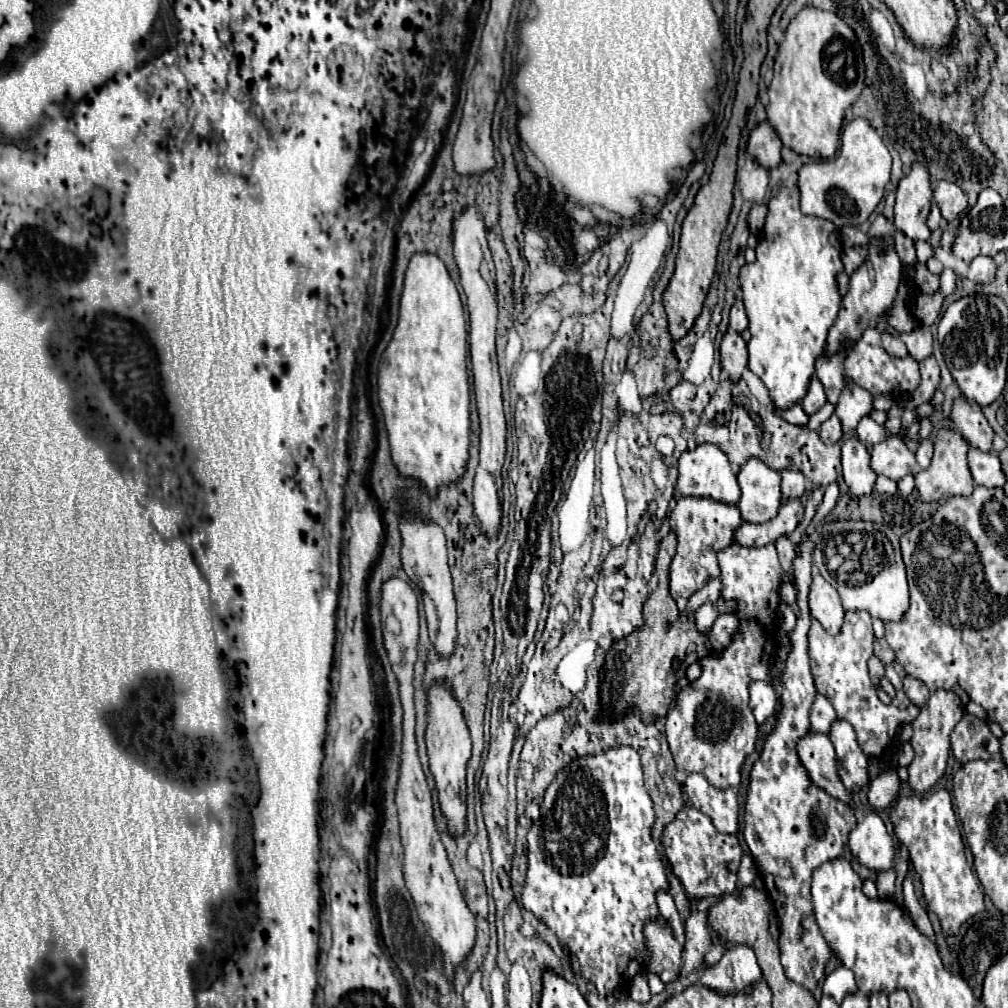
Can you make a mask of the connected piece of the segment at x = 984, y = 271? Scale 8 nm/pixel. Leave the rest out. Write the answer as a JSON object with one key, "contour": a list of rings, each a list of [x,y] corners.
{"contour":[[[975,257],[975,261],[971,261],[969,271],[967,271],[967,279],[973,283],[991,283],[995,279],[995,263],[991,257]]]}

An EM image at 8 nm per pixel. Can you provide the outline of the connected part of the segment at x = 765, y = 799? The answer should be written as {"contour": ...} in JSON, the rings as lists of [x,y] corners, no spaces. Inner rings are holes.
{"contour":[[[809,535],[795,545],[795,561],[793,561],[793,583],[797,589],[797,605],[799,617],[797,627],[789,635],[791,651],[785,661],[783,669],[783,685],[781,685],[781,699],[783,707],[777,717],[777,723],[767,737],[761,757],[755,761],[751,769],[751,783],[747,791],[745,803],[745,841],[755,859],[755,865],[765,881],[765,891],[773,899],[777,917],[781,921],[781,935],[779,935],[779,949],[781,949],[781,963],[785,973],[795,983],[807,987],[809,991],[815,989],[817,981],[823,977],[825,963],[833,955],[827,949],[827,941],[819,933],[815,925],[815,915],[811,909],[811,873],[825,861],[845,857],[855,873],[861,879],[873,879],[875,871],[863,869],[863,865],[851,855],[847,847],[849,831],[855,827],[855,811],[823,793],[823,789],[811,785],[807,773],[803,773],[803,765],[799,765],[799,757],[795,753],[795,745],[799,737],[803,737],[809,727],[809,709],[817,695],[813,685],[813,675],[809,667],[809,643],[807,633],[811,627],[811,613],[807,607],[807,593],[811,585],[811,569],[813,569],[813,549],[815,543]],[[817,819],[817,827],[815,827]],[[817,835],[817,837],[815,837]]]}

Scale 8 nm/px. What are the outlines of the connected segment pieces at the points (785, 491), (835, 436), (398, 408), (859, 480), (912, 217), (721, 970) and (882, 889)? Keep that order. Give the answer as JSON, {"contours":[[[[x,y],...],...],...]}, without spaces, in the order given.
{"contours":[[[[783,469],[780,475],[783,501],[787,501],[787,497],[803,497],[805,477],[799,469]]],[[[831,415],[825,423],[821,423],[821,431],[819,437],[823,443],[833,445],[843,437],[843,427],[841,427],[841,419],[837,415]]],[[[415,253],[415,257],[411,259],[411,263],[407,267],[407,273],[405,273],[405,287],[403,287],[401,309],[399,309],[399,325],[393,333],[389,347],[383,353],[383,365],[379,369],[379,401],[381,401],[381,409],[383,409],[387,433],[389,433],[393,465],[397,467],[397,471],[403,477],[419,481],[419,487],[425,489],[431,497],[435,497],[441,487],[457,483],[463,477],[467,461],[469,461],[471,441],[469,441],[469,383],[467,381],[469,381],[469,375],[467,375],[467,325],[465,325],[465,319],[463,319],[463,305],[461,305],[459,293],[455,289],[455,283],[451,281],[445,263],[439,257],[429,255],[429,253]]],[[[851,437],[843,443],[841,457],[843,479],[849,491],[853,495],[871,495],[877,481],[877,473],[871,469],[871,455],[865,445],[857,437]]],[[[913,163],[907,177],[899,181],[895,203],[895,227],[913,241],[927,241],[931,231],[925,225],[933,201],[933,185],[929,171],[921,163]]],[[[733,945],[719,963],[703,971],[699,981],[711,989],[719,989],[719,993],[737,993],[761,977],[761,967],[753,949],[749,945]]],[[[879,871],[877,873],[877,889],[879,889],[879,897],[889,899],[893,895],[893,887],[895,887],[895,871]]]]}

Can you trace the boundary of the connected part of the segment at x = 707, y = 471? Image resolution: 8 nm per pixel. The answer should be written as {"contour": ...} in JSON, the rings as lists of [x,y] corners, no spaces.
{"contour":[[[709,443],[697,445],[695,451],[685,451],[681,455],[677,491],[683,497],[709,497],[713,501],[721,501],[729,505],[735,505],[741,497],[737,475],[733,473],[727,455],[717,445],[709,445]]]}

